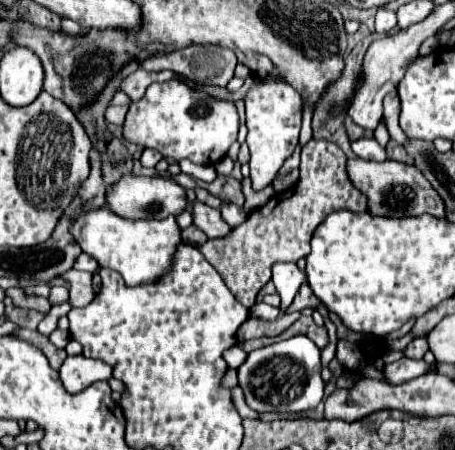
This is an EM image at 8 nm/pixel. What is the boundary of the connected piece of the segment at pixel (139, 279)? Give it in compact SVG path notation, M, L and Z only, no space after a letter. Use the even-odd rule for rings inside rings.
M106 205L84 211L72 223L70 233L78 241L84 253L94 257L100 267L110 267L122 275L126 285L140 285L144 281L156 281L172 265L172 253L182 241L180 229L174 217L162 221L130 221L112 213Z

